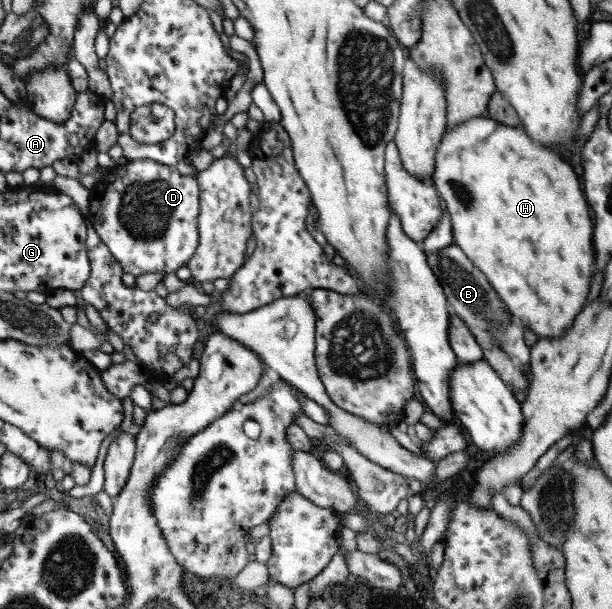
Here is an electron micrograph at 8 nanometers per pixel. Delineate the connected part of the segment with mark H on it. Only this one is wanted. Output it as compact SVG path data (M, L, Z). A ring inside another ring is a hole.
M488 115L486 116L478 116L478 118L472 118L470 120L466 120L466 122L460 122L460 124L456 124L456 128L452 126L448 132L445 132L444 135L441 136L441 142L438 143L437 146L437 154L434 156L434 170L431 173L431 180L433 187L436 189L437 194L441 197L441 202L444 208L449 212L450 218L450 226L452 237L456 242L458 248L467 256L468 259L471 260L471 263L486 277L486 280L495 288L499 299L505 304L505 308L508 310L509 314L516 318L516 322L520 324L520 326L529 328L533 330L535 336L539 337L558 337L562 335L562 332L569 328L571 322L574 320L574 317L584 308L585 298L588 294L588 287L590 284L590 279L593 276L594 272L592 272L592 266L595 262L594 256L594 245L591 243L591 237L594 230L594 224L591 219L591 210L587 205L587 200L585 196L580 192L581 183L579 172L571 168L571 166L560 157L556 158L556 154L554 152L550 152L550 150L544 150L540 144L536 144L536 142L532 142L526 134L524 134L524 130L522 128L510 128L510 126L502 126L502 124L498 124L498 122L494 122L492 118Z

